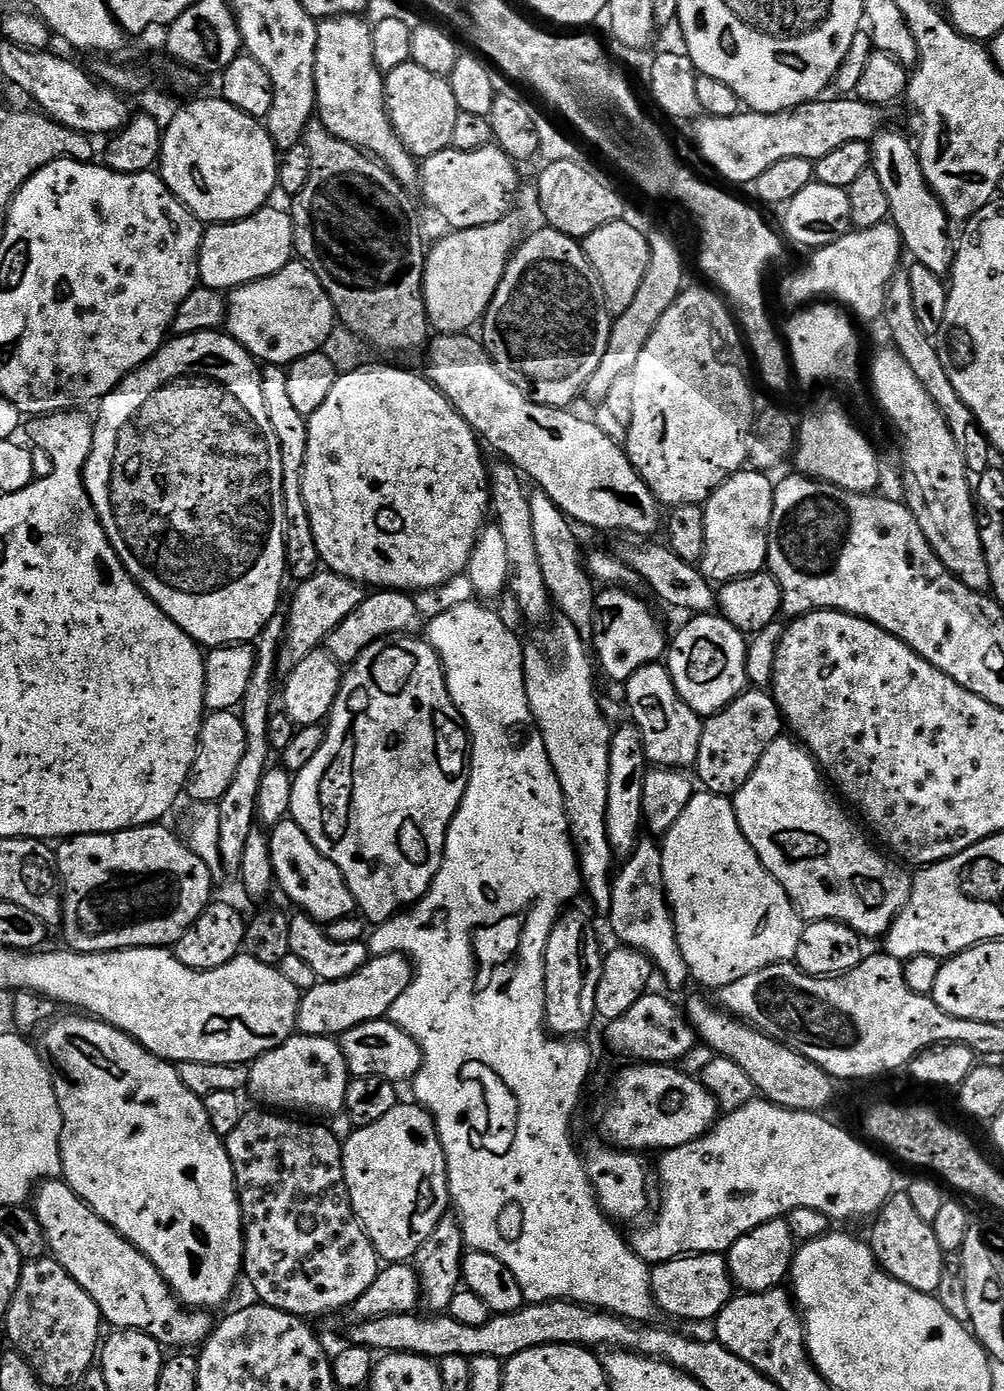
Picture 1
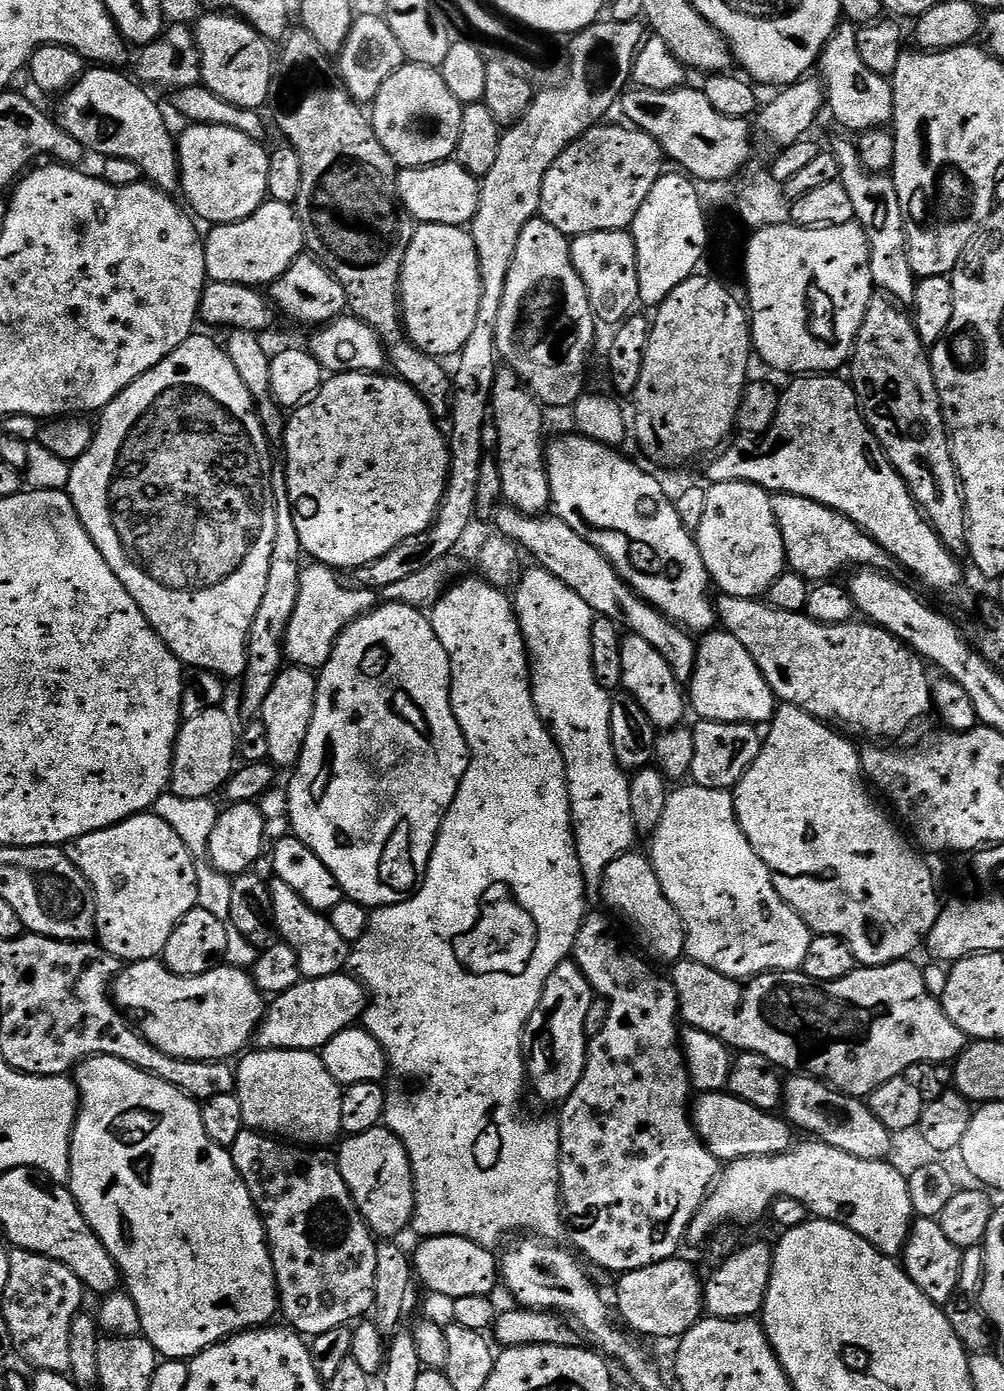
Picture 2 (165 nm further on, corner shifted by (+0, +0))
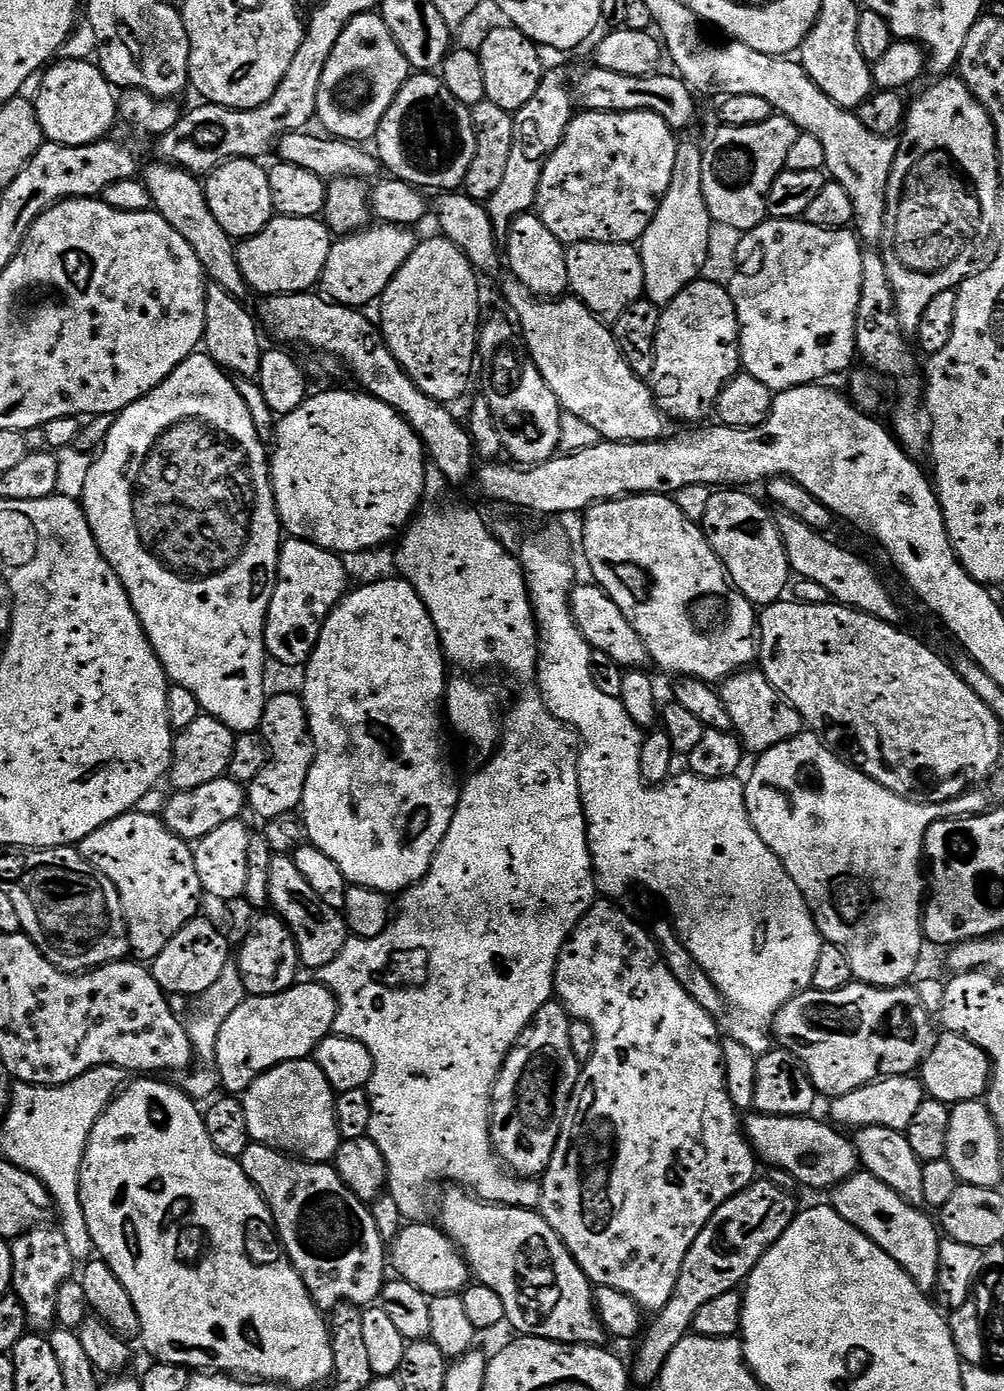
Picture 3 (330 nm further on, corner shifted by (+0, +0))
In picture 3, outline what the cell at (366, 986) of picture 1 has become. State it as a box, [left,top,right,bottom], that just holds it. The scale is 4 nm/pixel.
[218,982,336,1094]

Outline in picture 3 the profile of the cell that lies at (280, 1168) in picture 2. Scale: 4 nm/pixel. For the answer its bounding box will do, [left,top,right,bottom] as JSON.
[238,1142,386,1310]

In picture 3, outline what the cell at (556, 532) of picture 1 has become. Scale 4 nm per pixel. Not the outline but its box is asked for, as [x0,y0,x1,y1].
[478,316,560,466]

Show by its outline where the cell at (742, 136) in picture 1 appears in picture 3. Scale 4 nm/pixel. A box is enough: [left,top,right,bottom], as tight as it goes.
[574,66,696,130]

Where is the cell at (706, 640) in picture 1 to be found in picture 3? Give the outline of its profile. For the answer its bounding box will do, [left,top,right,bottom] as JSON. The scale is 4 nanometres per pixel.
[718,670,806,753]

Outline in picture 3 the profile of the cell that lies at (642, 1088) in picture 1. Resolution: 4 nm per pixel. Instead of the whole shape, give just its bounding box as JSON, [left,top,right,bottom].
[743,1114,861,1190]

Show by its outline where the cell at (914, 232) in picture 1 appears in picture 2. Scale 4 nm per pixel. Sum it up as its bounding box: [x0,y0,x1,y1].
[818,23,894,134]

